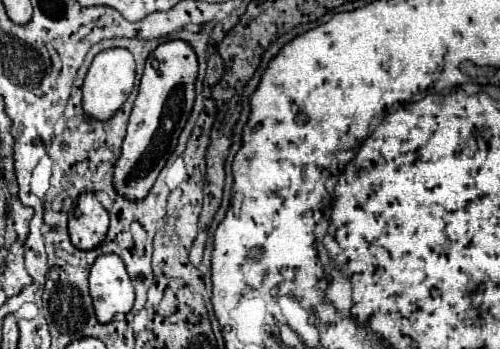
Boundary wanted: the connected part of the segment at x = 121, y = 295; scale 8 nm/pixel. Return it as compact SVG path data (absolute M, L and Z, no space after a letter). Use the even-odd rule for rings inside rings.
M102 254L90 266L90 296L100 322L110 322L116 312L132 310L134 286L118 254Z

